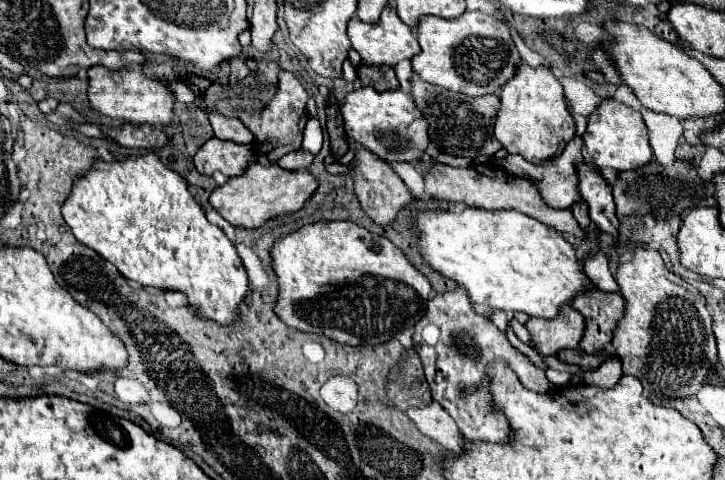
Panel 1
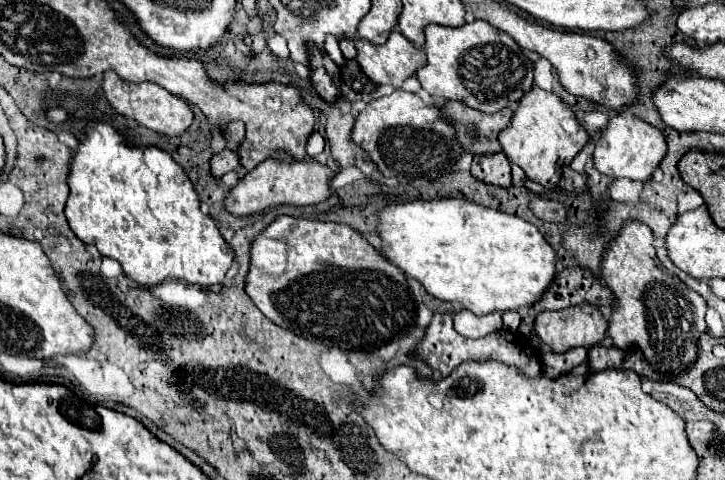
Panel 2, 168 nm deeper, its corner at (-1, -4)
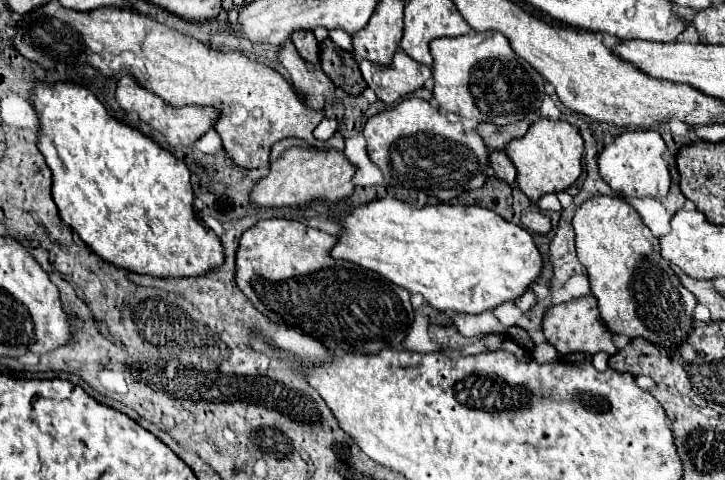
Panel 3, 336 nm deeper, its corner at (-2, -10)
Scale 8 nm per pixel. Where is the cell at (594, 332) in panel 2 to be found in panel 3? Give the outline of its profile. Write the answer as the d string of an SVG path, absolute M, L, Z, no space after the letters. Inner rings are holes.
M584 296L584 298L576 298L572 302L564 302L558 306L552 306L542 320L542 330L546 340L562 354L574 354L574 352L582 352L582 354L598 354L598 352L606 352L606 354L614 354L616 348L612 344L612 334L608 332L608 328L604 326L600 314L598 314L598 306L596 306L596 298L594 296Z

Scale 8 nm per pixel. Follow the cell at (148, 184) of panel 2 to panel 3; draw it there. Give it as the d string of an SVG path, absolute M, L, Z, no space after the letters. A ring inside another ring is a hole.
M38 84L34 88L32 102L42 126L38 146L54 174L52 194L60 210L60 218L88 244L92 252L116 268L156 278L206 276L210 270L224 264L220 238L194 210L190 170L182 160L174 158L140 130L114 120L98 98L78 84Z

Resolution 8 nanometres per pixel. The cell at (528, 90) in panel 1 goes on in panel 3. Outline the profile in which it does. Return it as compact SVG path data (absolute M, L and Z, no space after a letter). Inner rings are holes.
M540 116L536 122L530 124L526 136L508 142L504 152L516 166L518 186L534 202L548 192L556 194L560 190L570 188L582 174L584 140L582 140L578 128L564 120L552 120L552 118Z

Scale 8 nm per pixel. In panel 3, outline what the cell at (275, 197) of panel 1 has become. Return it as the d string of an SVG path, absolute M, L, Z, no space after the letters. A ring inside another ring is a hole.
M298 138L280 140L272 146L270 152L270 172L260 178L252 192L250 200L258 206L304 206L314 200L338 202L352 194L352 174L354 166L338 150L316 150Z

